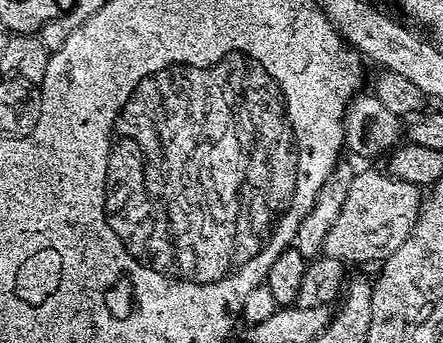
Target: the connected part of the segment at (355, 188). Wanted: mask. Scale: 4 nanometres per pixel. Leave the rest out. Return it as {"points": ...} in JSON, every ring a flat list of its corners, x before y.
{"points":[[383,169,356,170,351,176,349,193,345,193,341,214,333,229,329,229,329,237,325,237,323,255,340,259,346,265,387,259,397,253,413,233,424,202,425,195,418,183,401,181]]}

